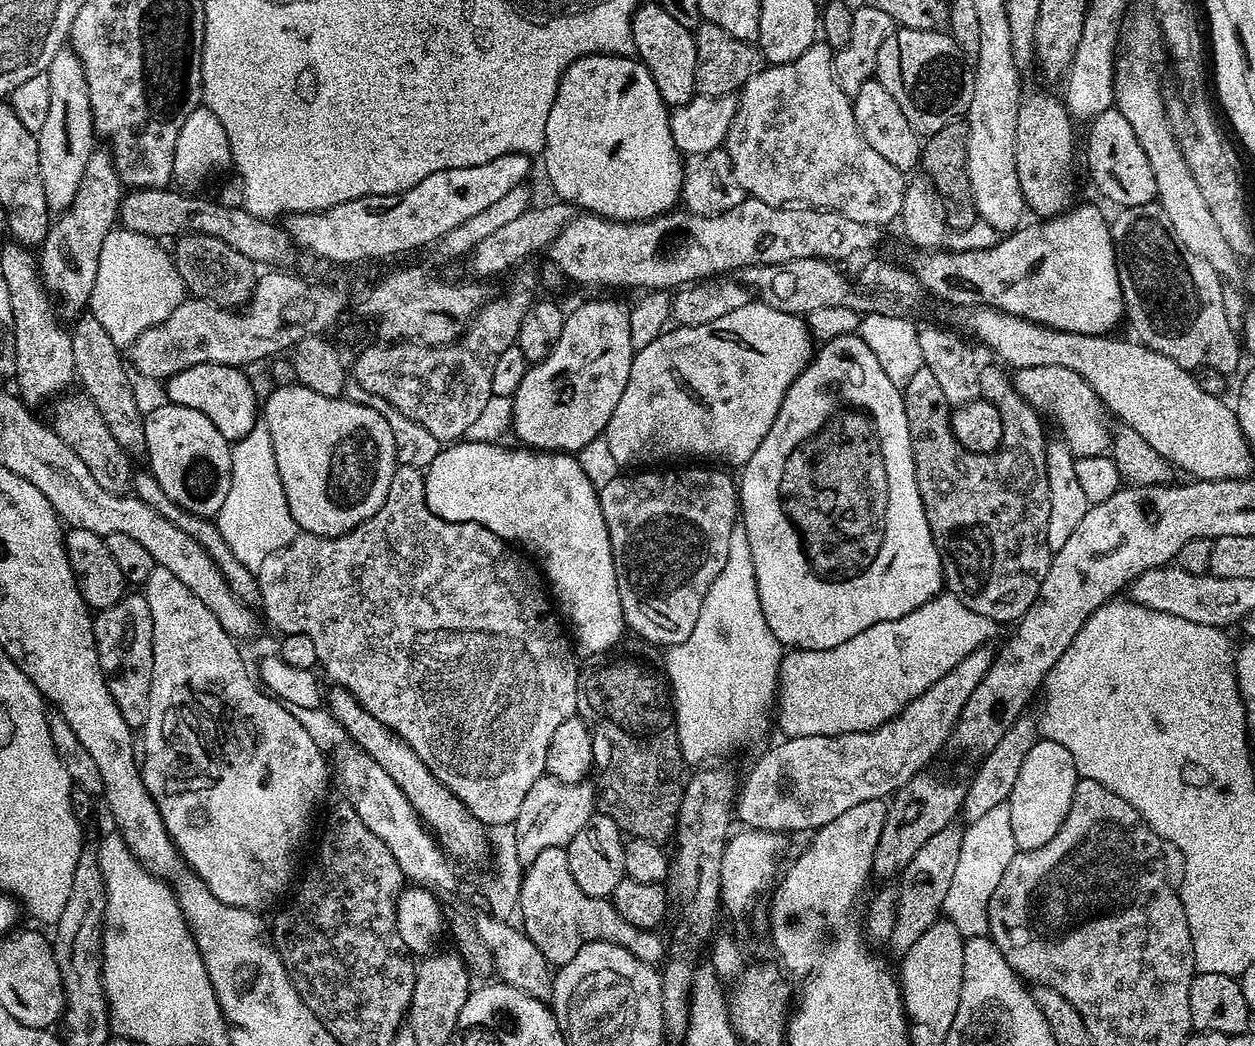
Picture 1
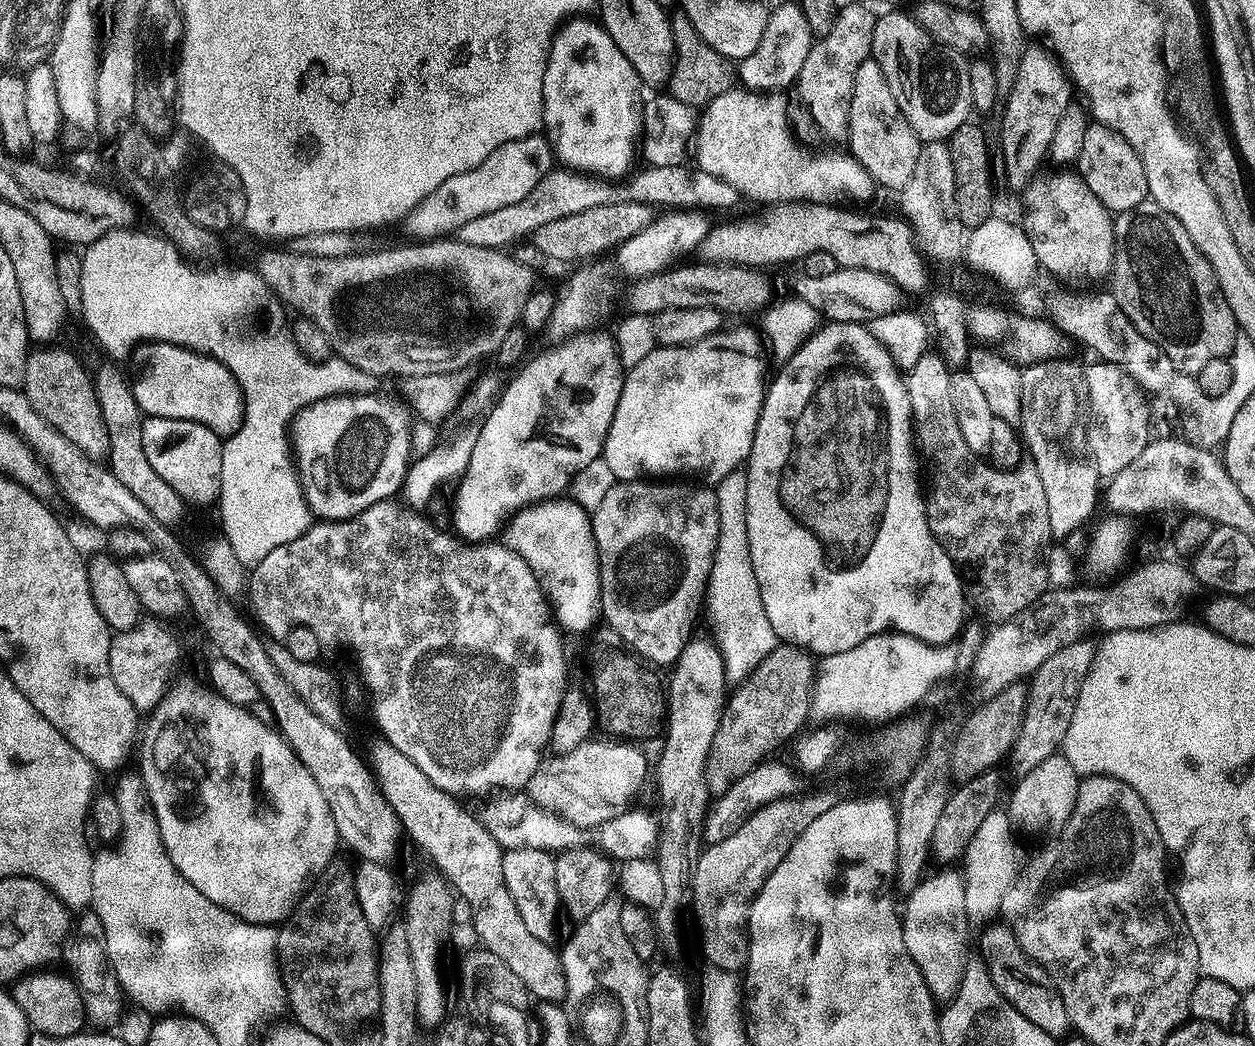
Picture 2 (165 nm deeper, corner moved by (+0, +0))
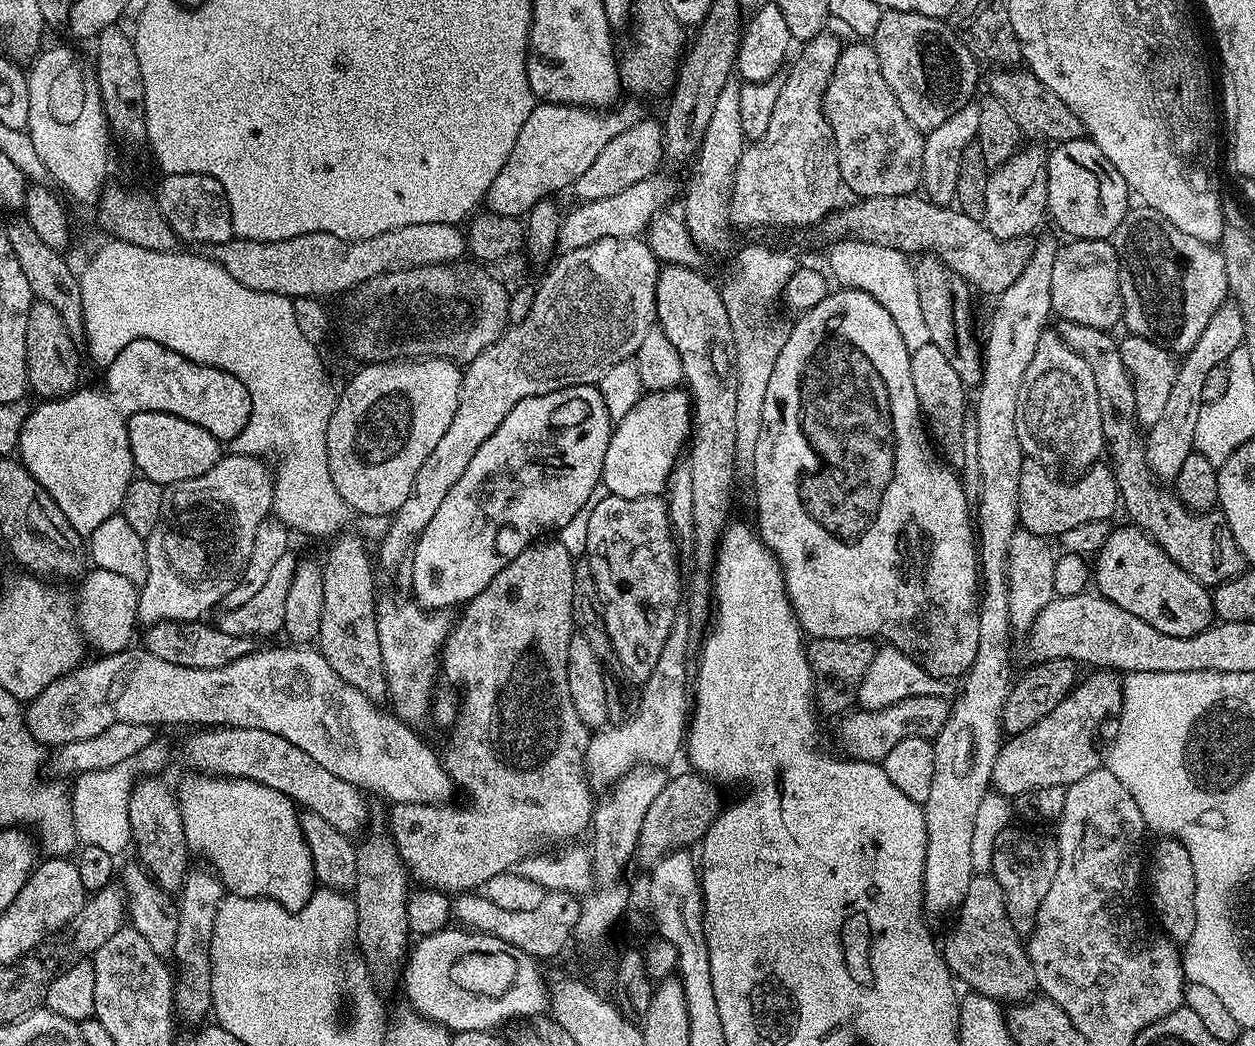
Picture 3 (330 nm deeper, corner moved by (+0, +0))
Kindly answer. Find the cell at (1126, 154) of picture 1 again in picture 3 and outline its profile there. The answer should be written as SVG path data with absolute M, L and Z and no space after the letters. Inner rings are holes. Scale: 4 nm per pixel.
M1091 138L1057 144L1048 152L1047 215L1065 232L1065 237L1078 240L1115 237L1124 215L1130 211L1128 196L1128 183Z

